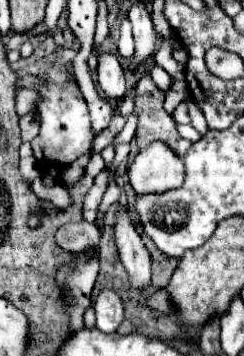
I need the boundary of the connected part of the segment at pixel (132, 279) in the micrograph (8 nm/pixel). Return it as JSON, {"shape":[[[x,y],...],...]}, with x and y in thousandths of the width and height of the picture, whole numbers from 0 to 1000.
{"shape":[[[488,593],[480,604],[471,677],[488,694],[496,739],[529,772],[529,806],[553,817],[594,817],[619,795],[619,722],[512,593]]]}

